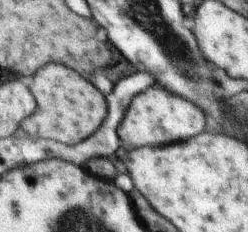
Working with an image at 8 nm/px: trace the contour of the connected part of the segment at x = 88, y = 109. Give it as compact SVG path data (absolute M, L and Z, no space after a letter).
M47 63L28 87L36 99L36 110L20 123L20 133L74 146L93 135L108 114L105 95L101 95L87 79L65 65Z

